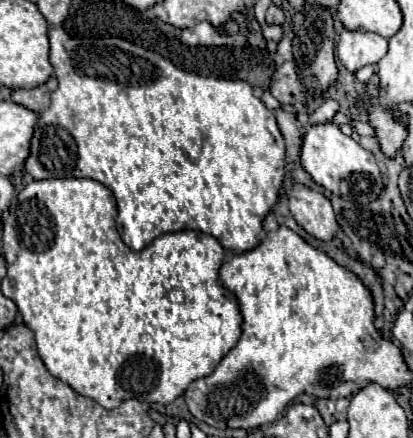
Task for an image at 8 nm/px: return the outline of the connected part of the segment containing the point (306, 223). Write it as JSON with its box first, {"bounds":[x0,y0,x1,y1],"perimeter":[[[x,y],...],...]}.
{"bounds":[288,184,338,240],"perimeter":[[[294,184],[288,190],[288,208],[290,208],[292,216],[296,218],[296,222],[308,234],[312,234],[320,240],[334,238],[334,234],[338,230],[338,222],[332,212],[332,204],[324,194],[312,190],[304,184]]]}

